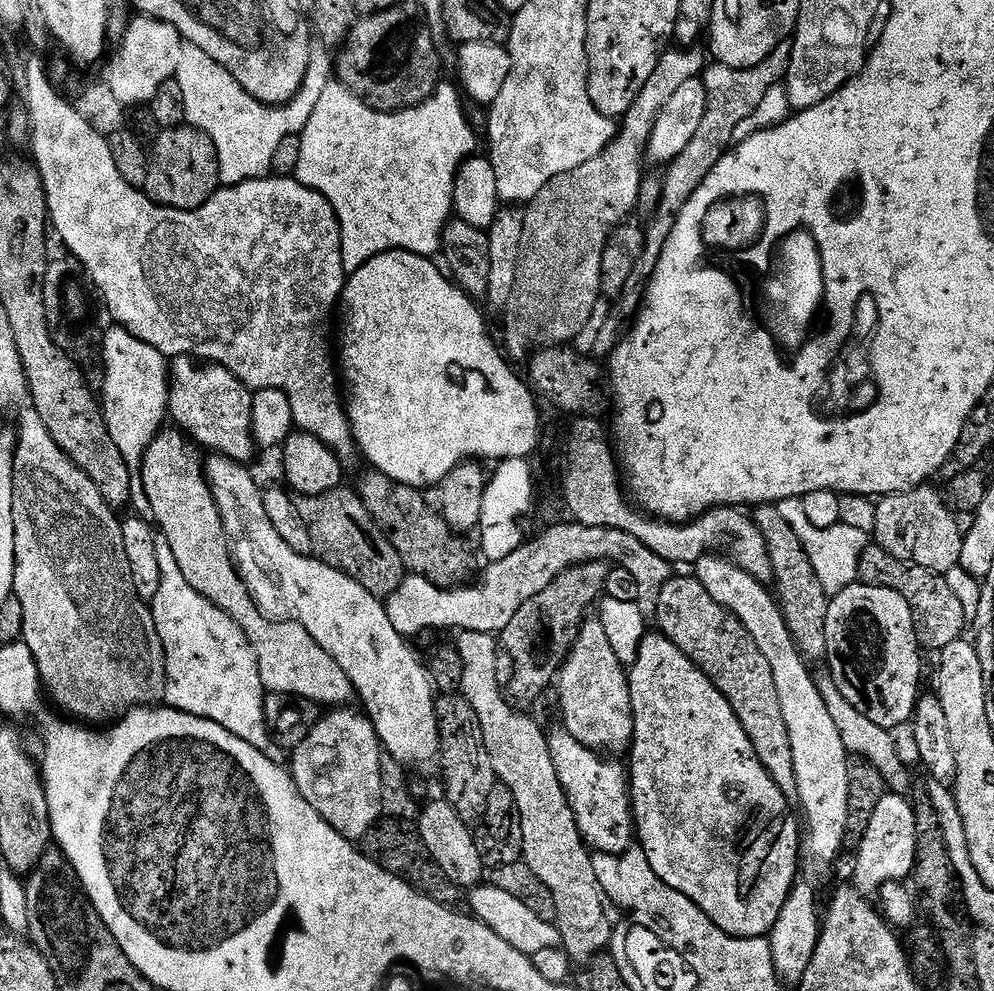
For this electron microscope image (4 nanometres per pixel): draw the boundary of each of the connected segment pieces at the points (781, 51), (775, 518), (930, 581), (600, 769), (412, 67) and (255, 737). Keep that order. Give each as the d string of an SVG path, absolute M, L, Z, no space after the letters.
M787 47L775 48L761 64L753 68L731 68L725 64L709 63L702 73L704 89L706 90L706 114L694 138L686 145L686 150L678 154L671 164L663 169L662 198L658 202L655 212L651 213L644 233L645 245L662 246L670 238L672 227L676 225L676 213L690 202L694 190L706 182L706 174L718 166L724 153L733 147L734 130L742 118L750 118L754 109L766 98L766 90L777 87L785 79L788 71L790 52Z
M762 504L755 509L754 519L758 530L762 532L762 538L766 542L766 554L770 554L770 566L772 567L772 580L774 595L779 603L786 626L796 643L796 649L805 661L823 661L827 657L826 650L826 610L829 597L818 582L818 574L814 574L814 566L810 566L810 554L802 546L798 534L778 514L775 504Z
M869 546L860 555L856 575L859 583L892 588L898 594L902 594L902 598L906 598L906 606L910 606L910 614L916 627L916 638L921 649L939 650L950 646L950 642L959 640L965 635L966 617L962 610L962 602L958 602L958 594L954 594L951 583L941 573L931 572L922 566L903 564L901 560L891 556L885 548Z
M567 734L549 735L548 749L558 770L560 785L568 795L578 830L589 849L606 856L620 856L633 847L632 793L625 765L623 768L615 764L615 759L605 758L600 752L580 745Z
M397 2L384 12L357 19L334 60L334 76L365 104L379 112L400 112L428 99L441 83L440 60L424 28L412 28L422 15L419 3Z
M157 535L156 545L162 580L158 582L158 594L154 594L150 607L166 658L163 703L180 712L218 722L218 726L230 730L230 734L242 738L242 742L250 742L254 750L262 750L270 762L284 764L285 749L273 742L268 723L264 721L266 689L252 643L234 618L202 598L202 594L198 594L198 590L182 578L182 570L178 570L178 562L174 559L174 550L170 550L170 542L166 542L164 536Z

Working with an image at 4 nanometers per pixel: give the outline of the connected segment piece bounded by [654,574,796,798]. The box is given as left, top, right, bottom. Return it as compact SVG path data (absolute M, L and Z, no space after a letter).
M673 575L670 582L662 588L662 594L658 594L658 606L654 617L655 627L662 635L682 654L686 654L700 667L702 674L710 678L710 682L730 702L734 714L738 714L738 722L742 722L742 730L746 730L746 738L750 738L750 746L754 746L754 754L758 754L758 762L774 778L778 790L789 798L796 794L796 775L794 774L794 750L790 746L790 734L786 730L786 718L782 718L782 702L778 702L778 686L774 686L774 674L770 674L770 662L766 662L766 654L754 646L754 638L746 634L746 626L738 622L734 614L727 612L710 594L706 594L706 586L696 580L695 575Z

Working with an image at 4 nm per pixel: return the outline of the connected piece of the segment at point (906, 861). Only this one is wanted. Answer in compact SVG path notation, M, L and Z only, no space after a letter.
M889 794L882 798L882 802L878 802L878 807L874 809L874 818L870 818L870 826L866 826L862 830L864 836L860 840L860 853L856 856L856 881L854 881L854 887L857 892L861 894L872 894L879 893L880 889L889 882L904 882L909 879L912 875L912 867L916 865L916 831L914 830L914 810L912 809L911 803L903 795L900 794Z

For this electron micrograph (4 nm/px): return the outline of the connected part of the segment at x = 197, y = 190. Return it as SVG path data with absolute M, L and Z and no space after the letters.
M191 126L166 128L159 135L156 145L150 148L149 173L146 174L143 191L156 204L194 212L221 187L218 150L206 133Z

